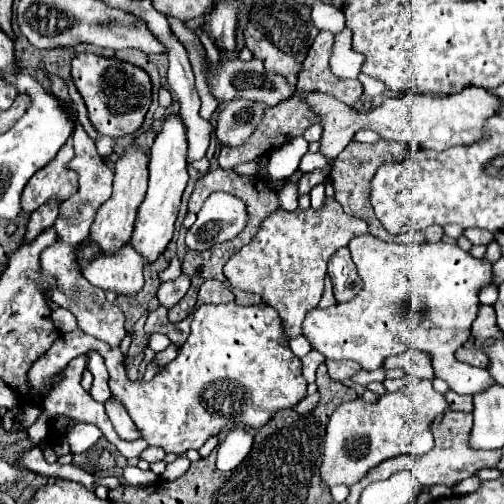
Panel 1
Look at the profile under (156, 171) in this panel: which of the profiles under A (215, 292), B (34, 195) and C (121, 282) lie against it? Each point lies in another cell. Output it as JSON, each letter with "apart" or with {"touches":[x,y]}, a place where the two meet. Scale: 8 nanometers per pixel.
{"A":"apart","B":"apart","C":{"touches":[138,251]}}

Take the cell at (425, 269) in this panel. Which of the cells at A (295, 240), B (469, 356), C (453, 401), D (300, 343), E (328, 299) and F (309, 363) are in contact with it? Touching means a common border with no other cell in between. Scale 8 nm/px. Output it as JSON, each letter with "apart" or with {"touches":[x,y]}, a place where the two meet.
{"A":{"touches":[305,318]},"B":{"touches":[465,362]},"C":{"touches":[460,393]},"D":{"touches":[308,340]},"E":{"touches":[327,307]},"F":{"touches":[320,352]}}

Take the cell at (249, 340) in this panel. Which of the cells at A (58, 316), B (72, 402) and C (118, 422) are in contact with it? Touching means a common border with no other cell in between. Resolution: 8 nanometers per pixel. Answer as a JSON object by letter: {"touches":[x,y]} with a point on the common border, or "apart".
{"A":{"touches":[70,331]},"B":{"touches":[72,359]},"C":{"touches":[129,416]}}

